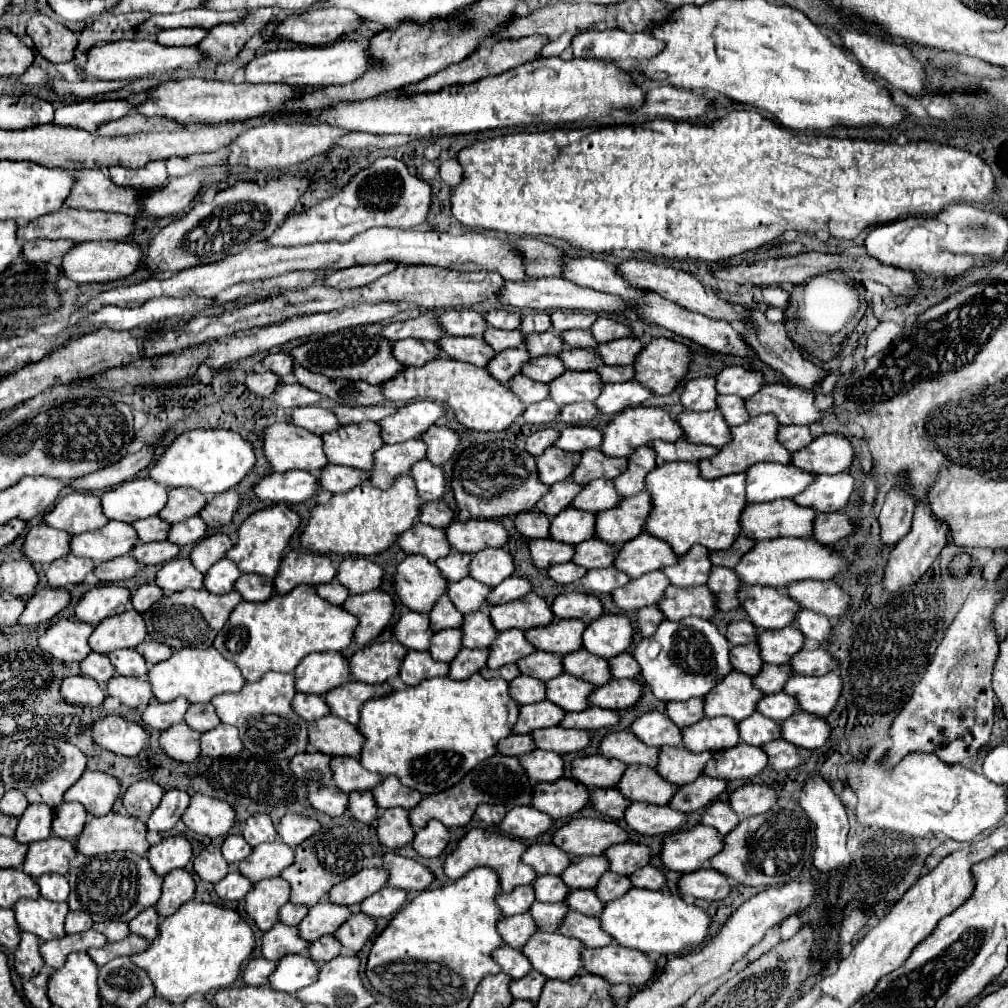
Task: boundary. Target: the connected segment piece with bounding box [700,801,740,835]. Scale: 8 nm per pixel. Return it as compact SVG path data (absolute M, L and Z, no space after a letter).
M716 801L712 803L712 807L708 807L702 817L700 817L700 823L706 823L706 825L712 825L716 827L722 835L728 835L736 825L738 825L738 815L728 811L730 805L728 803L722 803L722 801Z

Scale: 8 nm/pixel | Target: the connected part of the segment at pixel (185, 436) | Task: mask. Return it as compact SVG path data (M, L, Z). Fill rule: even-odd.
M196 429L196 431L186 431L182 433L156 461L156 465L150 469L150 477L160 481L160 484L170 485L171 488L190 487L204 491L204 495L214 497L218 493L224 493L232 487L236 487L256 465L256 453L250 441L242 439L236 431L226 431L226 429Z

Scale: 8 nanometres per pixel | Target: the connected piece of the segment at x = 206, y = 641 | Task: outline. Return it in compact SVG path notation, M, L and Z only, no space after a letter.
M188 589L188 591L178 591L172 595L166 595L152 611L144 615L148 633L152 639L160 643L170 643L172 649L182 649L182 647L196 647L196 649L208 649L212 647L216 635L222 631L226 625L230 613L234 607L242 601L238 591L230 591L228 595L212 595L206 589Z

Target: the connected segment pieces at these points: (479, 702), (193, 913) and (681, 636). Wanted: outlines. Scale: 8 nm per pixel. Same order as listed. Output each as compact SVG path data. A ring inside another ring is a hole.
M472 675L464 681L454 681L450 677L426 679L416 687L390 693L384 699L372 699L362 707L360 731L366 737L360 761L368 771L380 773L382 777L396 775L406 787L416 789L424 795L440 793L464 779L480 761L496 755L496 745L502 737L510 737L516 725L516 715L520 705L510 697L510 683L500 677L484 679L482 675Z
M192 899L184 903L176 915L166 917L160 923L160 935L150 943L148 951L132 955L130 959L148 971L156 987L156 995L180 1007L188 997L196 993L204 995L208 991L234 985L242 963L252 955L254 947L254 931L238 911Z
M664 619L654 637L644 637L632 651L634 659L638 659L642 669L644 683L652 689L652 693L662 701L688 701L692 697L704 697L708 691L714 689L728 673L734 671L730 663L730 643L718 631L718 627L706 619L682 619L682 621L668 621Z

